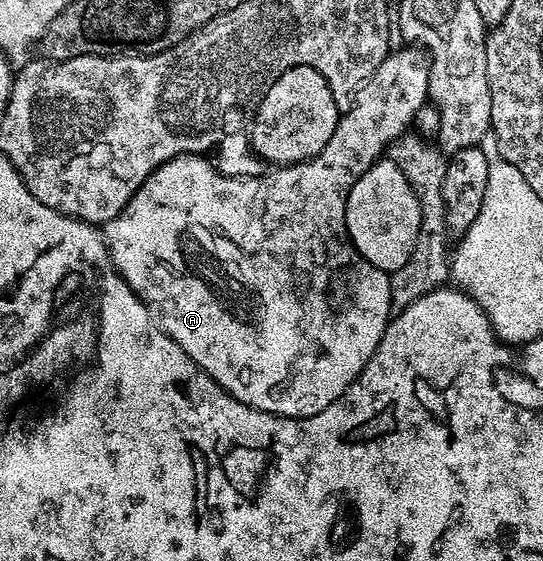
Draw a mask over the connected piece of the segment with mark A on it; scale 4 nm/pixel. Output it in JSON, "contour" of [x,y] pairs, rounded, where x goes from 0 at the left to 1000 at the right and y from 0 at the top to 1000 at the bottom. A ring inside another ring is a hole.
{"contour":[[[726,87],[716,102],[705,107],[705,114],[698,114],[691,130],[657,159],[641,191],[645,196],[637,194],[626,205],[621,226],[610,239],[610,250],[604,250],[582,280],[497,301],[475,317],[422,317],[407,310],[383,280],[368,275],[331,275],[313,289],[300,291],[291,303],[282,303],[278,314],[271,314],[267,326],[249,342],[249,349],[241,349],[238,362],[223,373],[219,385],[192,398],[190,422],[210,478],[238,508],[241,520],[249,520],[252,533],[274,551],[274,561],[289,574],[289,583],[309,602],[322,606],[322,613],[330,613],[330,620],[337,620],[337,627],[344,627],[352,642],[359,642],[365,660],[381,661],[414,697],[433,706],[438,717],[468,724],[471,731],[510,738],[517,745],[571,745],[595,734],[595,727],[608,724],[634,695],[643,693],[643,686],[657,676],[667,656],[689,643],[703,615],[709,585],[720,572],[716,488],[680,469],[650,439],[635,398],[635,365],[641,344],[654,324],[691,294],[737,239],[748,237],[761,225],[764,200],[772,200],[772,193],[785,187],[790,173],[790,105],[773,87],[744,87]],[[466,428],[510,428],[495,431],[503,439],[510,435],[510,471],[503,467],[499,478],[484,471],[488,478],[470,474],[466,481]]]}

